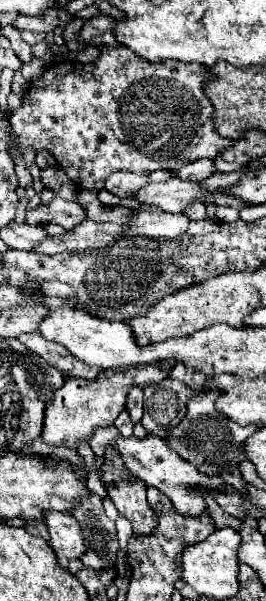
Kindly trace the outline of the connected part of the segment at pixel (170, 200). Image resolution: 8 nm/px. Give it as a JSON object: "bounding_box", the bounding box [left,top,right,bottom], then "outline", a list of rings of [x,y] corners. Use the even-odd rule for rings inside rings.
{"bounding_box":[131,178,207,214],"outline":[[[171,178],[161,184],[145,184],[131,198],[145,206],[157,206],[163,212],[179,214],[185,206],[193,204],[197,196],[207,196],[207,188],[197,182],[185,182],[179,178]]]}

